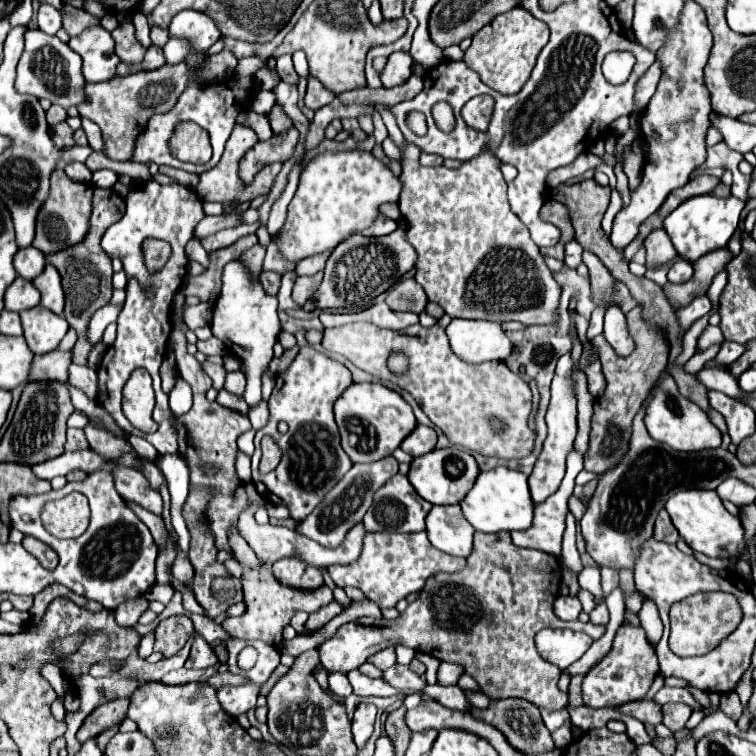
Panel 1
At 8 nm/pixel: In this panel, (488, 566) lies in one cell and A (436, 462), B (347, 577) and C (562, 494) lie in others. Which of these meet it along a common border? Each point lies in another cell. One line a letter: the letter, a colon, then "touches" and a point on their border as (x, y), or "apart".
A: apart
B: touches (445, 572)
C: touches (531, 548)

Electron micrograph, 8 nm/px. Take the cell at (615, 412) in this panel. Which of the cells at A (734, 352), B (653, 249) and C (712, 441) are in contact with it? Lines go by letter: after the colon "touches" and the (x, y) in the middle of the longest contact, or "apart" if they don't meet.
A: apart
B: apart
C: touches (653, 387)

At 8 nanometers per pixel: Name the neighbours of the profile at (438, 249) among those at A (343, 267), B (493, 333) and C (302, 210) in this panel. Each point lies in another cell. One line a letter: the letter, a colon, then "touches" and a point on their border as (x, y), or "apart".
A: touches (413, 247)
B: touches (478, 318)
C: touches (401, 189)

